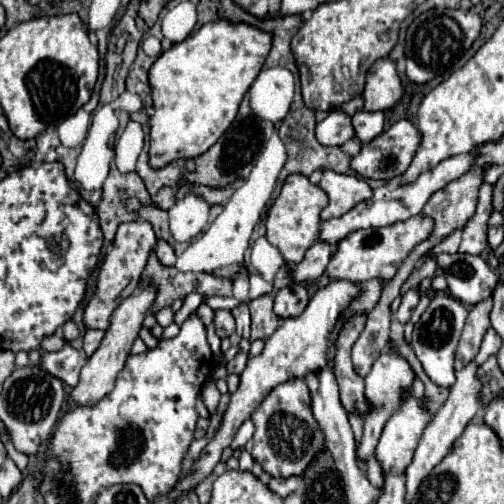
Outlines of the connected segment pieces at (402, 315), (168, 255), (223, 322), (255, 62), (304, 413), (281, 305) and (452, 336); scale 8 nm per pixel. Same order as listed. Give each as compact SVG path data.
M413 288L413 290L407 290L403 296L401 296L401 306L399 306L399 310L397 310L397 320L401 322L401 324L405 324L405 322L409 322L409 318L411 318L411 314L413 314L413 310L415 310L415 306L419 304L419 292Z
M159 240L159 242L157 242L157 246L155 246L155 254L157 254L159 262L165 264L165 266L173 266L175 260L177 260L175 250L173 250L165 240Z
M215 310L213 324L215 324L215 332L221 340L229 338L235 332L235 318L231 316L229 310Z
M225 18L203 24L183 42L163 52L149 70L155 114L149 120L149 164L161 168L179 158L207 152L231 126L239 104L263 68L273 36L253 24L233 24Z
M289 380L279 384L269 392L269 396L261 402L261 406L251 414L255 424L253 438L245 444L245 450L261 462L263 470L271 476L293 476L301 474L313 456L325 446L325 438L321 438L321 428L311 414L311 398L309 388L305 388L305 380Z
M301 284L285 286L275 296L275 314L283 320L285 318L295 318L305 310L307 302L309 302L307 290Z
M437 292L427 310L421 314L421 320L415 324L413 328L413 338L411 338L411 346L419 358L419 362L423 364L423 370L427 372L427 376L437 384L437 386L445 386L449 388L455 380L455 372L453 372L453 354L459 342L459 336L463 332L463 324L467 318L469 310L455 300L453 296L447 296L443 292Z

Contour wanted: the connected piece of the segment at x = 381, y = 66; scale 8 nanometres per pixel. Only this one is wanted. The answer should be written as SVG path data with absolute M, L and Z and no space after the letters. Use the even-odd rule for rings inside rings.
M389 58L377 60L365 78L363 90L363 112L389 110L403 94L401 80L395 70L395 62Z

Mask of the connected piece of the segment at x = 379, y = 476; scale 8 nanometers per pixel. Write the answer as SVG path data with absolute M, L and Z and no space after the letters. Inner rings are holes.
M375 454L367 460L367 478L375 488L383 486L383 470L381 470L381 462L377 460Z

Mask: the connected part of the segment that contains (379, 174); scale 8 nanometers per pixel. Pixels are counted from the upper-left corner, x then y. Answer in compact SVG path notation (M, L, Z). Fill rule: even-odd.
M403 118L395 122L387 132L377 136L373 142L361 148L361 152L353 158L353 170L365 178L393 180L395 176L401 176L409 168L419 144L421 144L421 132L417 130L417 126L413 126L409 120Z

